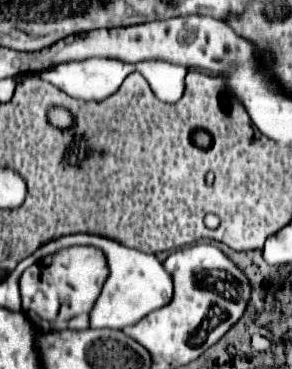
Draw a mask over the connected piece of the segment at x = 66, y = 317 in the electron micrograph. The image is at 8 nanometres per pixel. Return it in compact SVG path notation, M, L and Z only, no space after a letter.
M68 246L48 254L38 264L32 264L20 278L22 312L42 332L58 332L66 328L86 330L90 310L94 308L108 274L110 268L100 248Z

